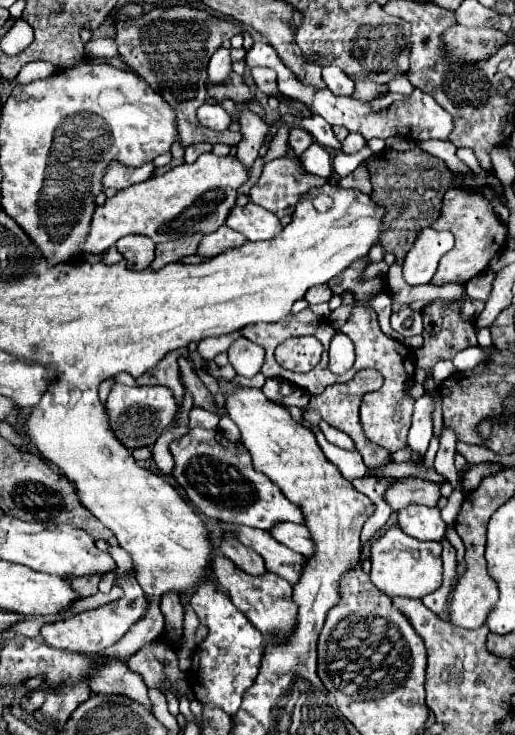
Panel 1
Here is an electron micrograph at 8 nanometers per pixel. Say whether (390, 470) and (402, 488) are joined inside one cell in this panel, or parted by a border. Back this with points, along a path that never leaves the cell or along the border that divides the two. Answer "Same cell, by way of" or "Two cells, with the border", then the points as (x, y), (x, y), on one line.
Two cells, with the border (396, 479), (422, 479), (423, 481), (430, 481), (440, 486)

